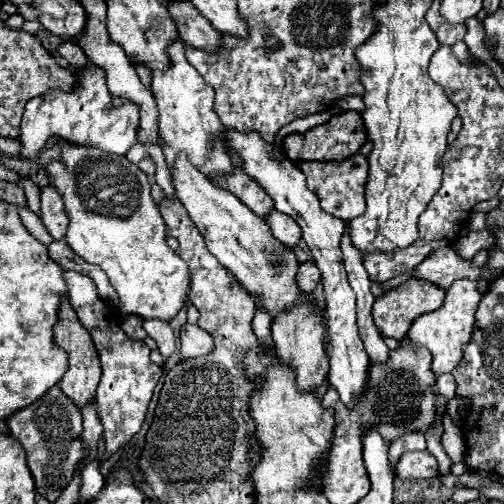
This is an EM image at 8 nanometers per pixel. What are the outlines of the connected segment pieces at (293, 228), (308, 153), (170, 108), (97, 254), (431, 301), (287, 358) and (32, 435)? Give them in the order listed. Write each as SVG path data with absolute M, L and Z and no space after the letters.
M271 209L271 211L267 213L265 221L267 221L269 229L273 231L273 235L275 235L281 243L285 243L285 245L289 245L289 247L295 247L297 241L301 239L301 231L299 231L297 223L295 223L289 215L283 215L281 211Z
M345 111L341 115L333 115L327 123L313 127L305 133L291 133L283 139L284 152L293 161L343 161L355 155L367 139L367 131L363 127L363 119L357 111Z
M181 41L171 45L169 51L173 61L171 69L165 73L153 71L151 83L151 91L159 109L159 141L163 145L167 167L171 169L179 153L185 153L203 175L227 175L231 173L231 159L227 157L221 141L225 127L213 111L213 87L205 85L197 69L185 59L185 45Z
M49 139L47 149L59 149L59 159L41 167L49 177L51 185L61 193L65 201L65 213L69 217L69 227L65 241L67 245L85 261L97 263L111 285L119 293L121 313L137 313L143 319L165 319L171 321L183 307L189 295L189 271L187 263L169 249L165 241L165 223L159 215L155 201L151 199L149 177L127 161L123 155L111 151L99 151L97 147L75 147L75 143L63 143L63 139Z
M409 279L409 281L401 283L399 287L387 291L383 297L375 299L371 315L373 315L373 321L375 321L375 325L383 337L393 337L393 339L401 341L405 337L405 333L409 331L411 323L415 321L415 317L439 309L443 305L443 299L445 299L445 291L441 291L437 285Z
M299 305L293 307L291 311L281 313L273 325L273 341L275 341L275 351L279 355L279 359L293 369L295 373L295 387L299 393L317 393L319 387L327 381L327 371L329 371L329 359L327 353L323 349L323 341L325 341L325 327L323 327L323 315L321 309L317 307L307 307L307 305Z
M51 387L35 403L15 411L15 415L7 419L7 425L9 433L17 441L21 441L27 451L27 465L35 477L37 491L45 495L49 503L53 503L59 497L61 489L71 483L75 467L83 457L83 443L81 443L83 417L79 409L57 387Z

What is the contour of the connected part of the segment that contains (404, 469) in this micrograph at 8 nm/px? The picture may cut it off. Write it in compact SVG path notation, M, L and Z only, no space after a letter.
M407 451L399 457L395 473L401 479L431 479L437 475L437 461L429 451Z

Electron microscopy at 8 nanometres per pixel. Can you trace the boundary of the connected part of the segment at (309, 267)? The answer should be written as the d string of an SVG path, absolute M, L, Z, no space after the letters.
M309 259L307 263L301 263L299 269L297 269L297 287L303 291L303 293L311 293L315 289L315 285L319 283L319 269L315 267L315 263Z

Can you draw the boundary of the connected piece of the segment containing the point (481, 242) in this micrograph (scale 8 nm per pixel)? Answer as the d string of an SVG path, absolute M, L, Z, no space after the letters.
M483 229L483 231L471 231L469 235L457 239L455 251L461 259L471 261L475 253L479 253L481 249L491 249L495 245L495 237L491 229Z

